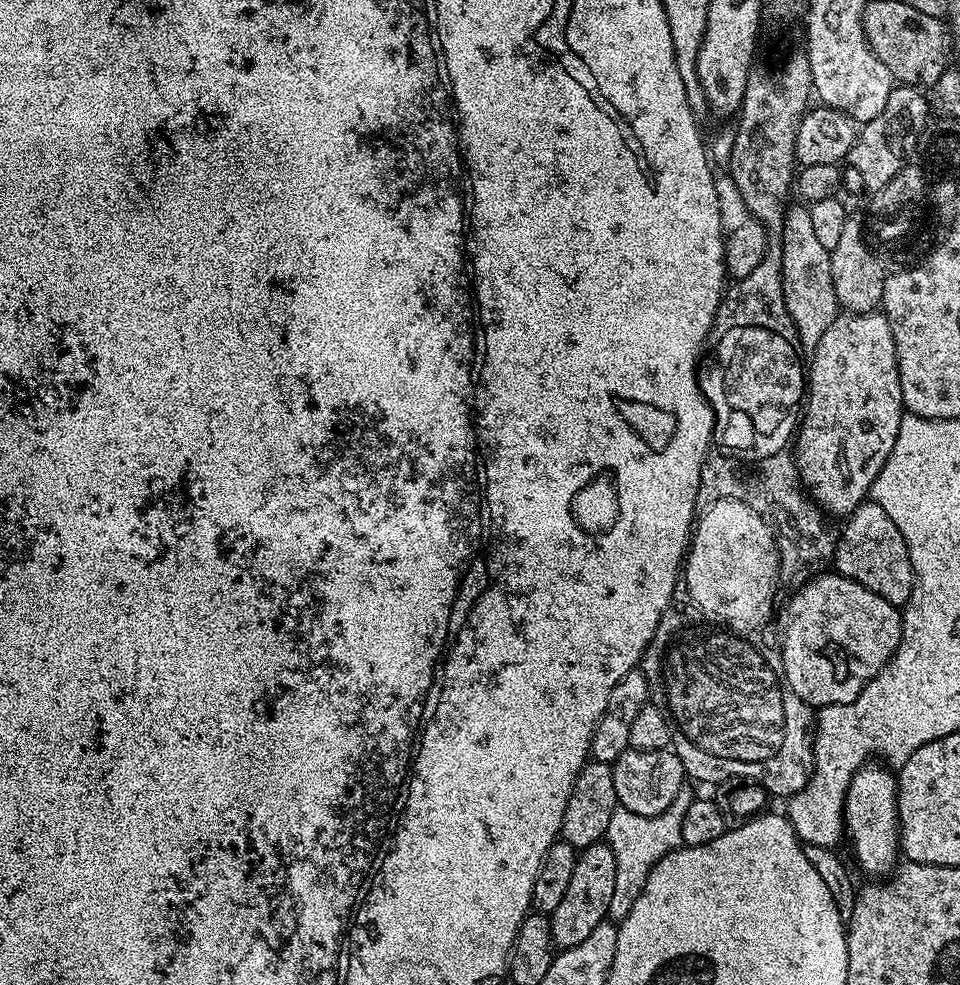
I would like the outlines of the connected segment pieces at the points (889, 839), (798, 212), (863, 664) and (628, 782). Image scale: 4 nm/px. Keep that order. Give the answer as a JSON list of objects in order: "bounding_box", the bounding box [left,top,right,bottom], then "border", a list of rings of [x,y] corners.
[{"bounding_box":[844,762,901,878],"border":[[[869,762],[856,771],[848,787],[848,793],[844,796],[847,843],[852,843],[852,852],[856,855],[861,870],[869,872],[872,875],[869,877],[872,878],[880,878],[891,873],[897,867],[898,857],[901,855],[900,819],[896,805],[897,781],[897,777],[887,767]]]},{"bounding_box":[781,202,838,350],"border":[[[800,202],[789,203],[786,210],[782,226],[781,278],[791,331],[796,332],[795,339],[799,347],[805,348],[804,350],[816,348],[822,334],[826,334],[830,322],[834,322],[838,314],[838,305],[832,277],[832,254],[826,250],[826,246],[822,246],[814,231],[807,207]]]},{"bounding_box":[784,570,902,710],"border":[[[829,570],[814,577],[809,584],[804,584],[791,593],[792,601],[788,604],[788,617],[784,620],[784,677],[788,689],[802,702],[819,710],[831,704],[849,704],[862,694],[865,686],[888,665],[888,660],[898,650],[902,638],[902,612],[899,607],[886,598],[878,598],[866,586],[841,576],[835,570]]]},{"bounding_box":[612,747,686,816],"border":[[[628,747],[612,764],[614,794],[619,807],[643,816],[660,816],[678,798],[678,790],[685,787],[686,773],[675,751],[668,748],[644,750]]]}]

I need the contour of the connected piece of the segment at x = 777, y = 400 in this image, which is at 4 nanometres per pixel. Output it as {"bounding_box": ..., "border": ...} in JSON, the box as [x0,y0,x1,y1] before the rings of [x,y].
{"bounding_box":[699,328,806,430],"border":[[[752,328],[721,332],[718,340],[712,365],[699,373],[700,386],[716,420],[728,420],[728,426],[738,426],[738,422],[746,424],[750,416],[754,426],[762,430],[768,426],[774,430],[786,420],[792,426],[796,403],[806,396],[806,368],[803,363],[800,365],[797,345],[785,333],[772,336],[772,331],[752,332]]]}

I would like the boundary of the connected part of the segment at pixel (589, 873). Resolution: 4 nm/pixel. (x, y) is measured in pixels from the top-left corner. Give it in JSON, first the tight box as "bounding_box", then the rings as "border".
{"bounding_box":[550,842,616,950],"border":[[[606,842],[591,844],[579,849],[574,866],[574,875],[570,877],[570,886],[566,886],[566,895],[562,902],[550,913],[552,922],[552,943],[563,950],[570,946],[578,946],[592,933],[594,926],[605,923],[608,916],[610,898],[614,898],[614,882],[616,881],[616,863],[614,850]]]}

